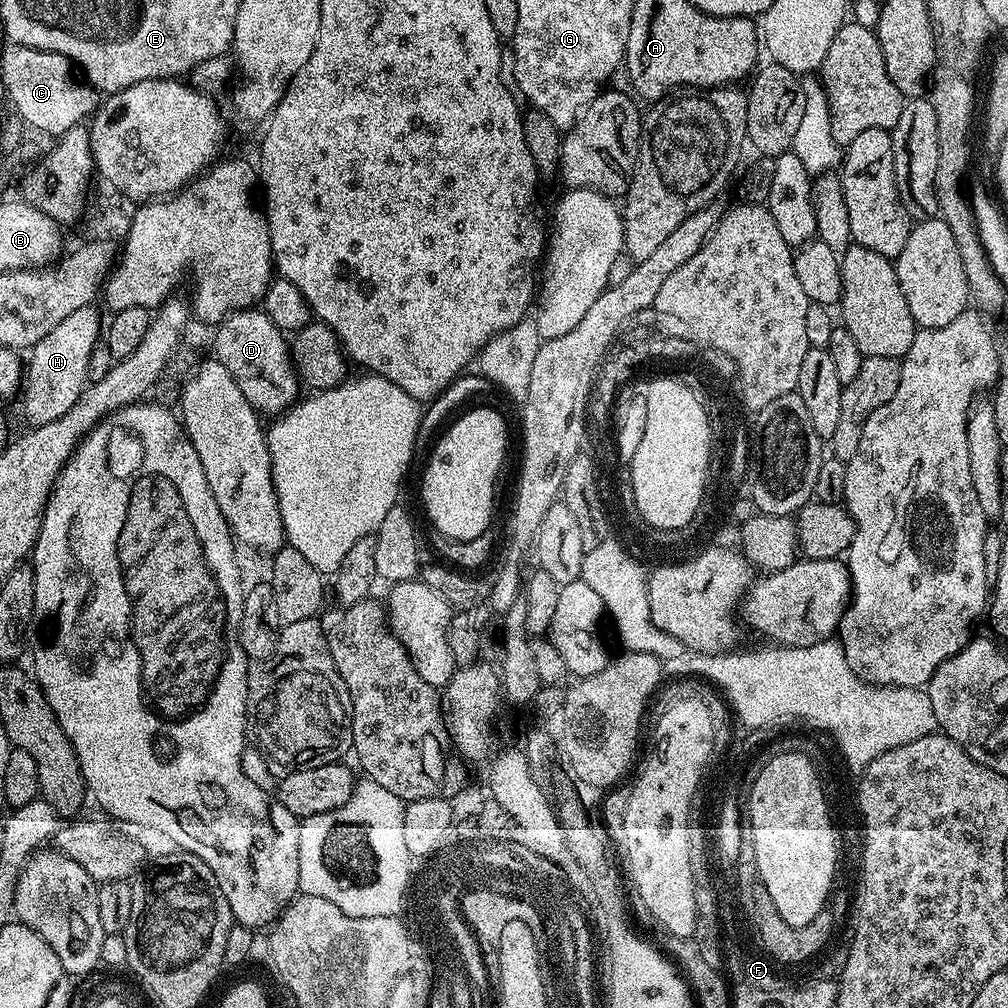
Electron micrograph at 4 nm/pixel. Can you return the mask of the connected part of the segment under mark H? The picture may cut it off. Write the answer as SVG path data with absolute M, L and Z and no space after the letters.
M89 306L74 310L74 314L62 318L62 322L58 322L58 326L54 326L54 330L27 353L22 391L18 396L25 425L37 428L46 422L54 422L78 402L86 387L87 359L102 336L100 316L94 309Z

